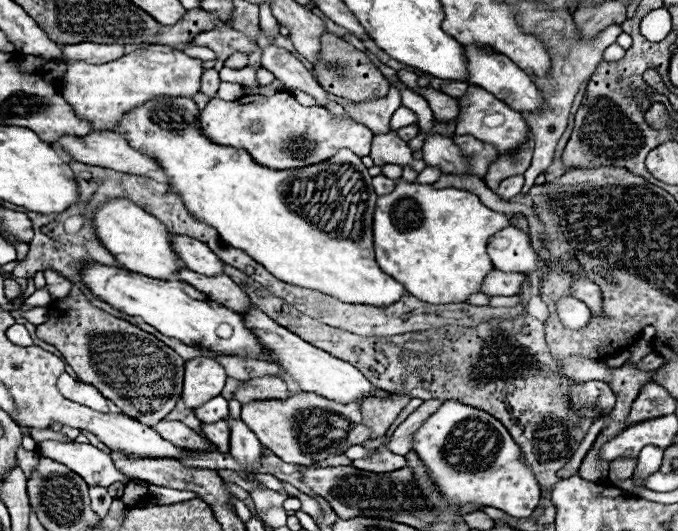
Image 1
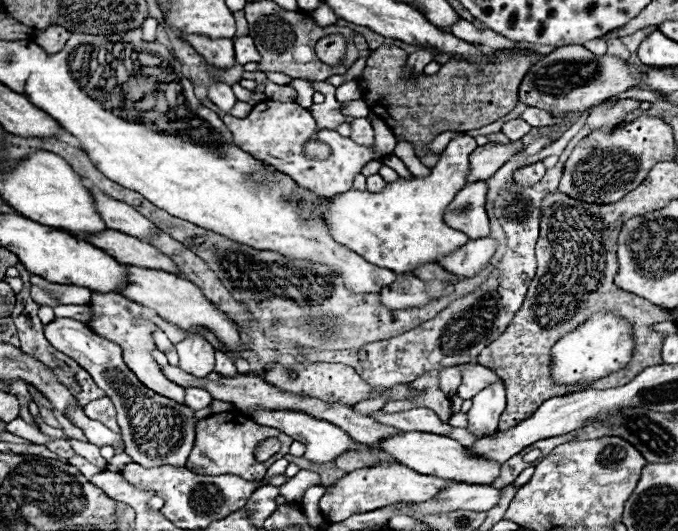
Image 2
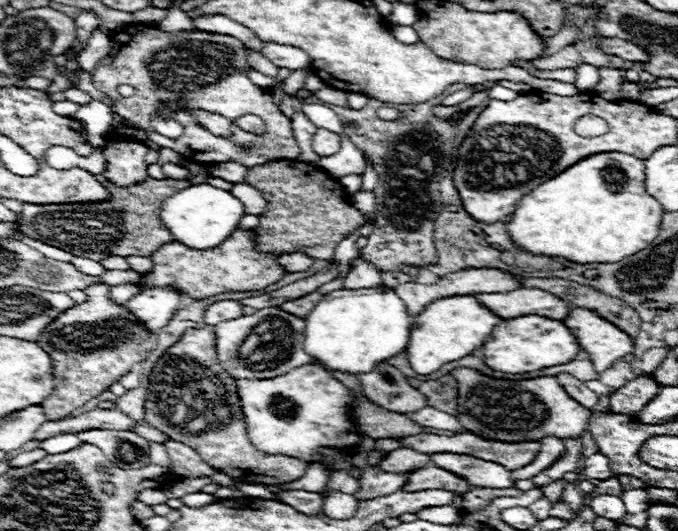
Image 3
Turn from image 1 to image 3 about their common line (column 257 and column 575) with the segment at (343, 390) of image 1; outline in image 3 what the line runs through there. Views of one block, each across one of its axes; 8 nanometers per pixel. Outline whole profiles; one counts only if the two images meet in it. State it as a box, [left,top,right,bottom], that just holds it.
[564,308,634,372]

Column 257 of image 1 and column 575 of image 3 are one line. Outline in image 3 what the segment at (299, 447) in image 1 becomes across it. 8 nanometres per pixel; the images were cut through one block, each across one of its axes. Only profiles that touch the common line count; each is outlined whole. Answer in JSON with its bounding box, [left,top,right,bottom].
[452,368,590,442]

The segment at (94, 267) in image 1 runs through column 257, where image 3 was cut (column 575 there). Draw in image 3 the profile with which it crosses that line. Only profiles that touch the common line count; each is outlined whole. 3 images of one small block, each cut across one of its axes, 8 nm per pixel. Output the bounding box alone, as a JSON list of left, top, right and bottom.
[480,314,580,374]

